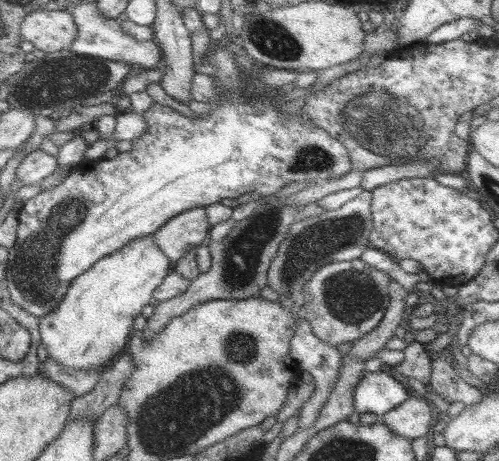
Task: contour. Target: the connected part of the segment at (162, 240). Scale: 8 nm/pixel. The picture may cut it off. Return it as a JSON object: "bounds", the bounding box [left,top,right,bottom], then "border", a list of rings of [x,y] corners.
{"bounds":[151,207,210,263],"border":[[[205,207],[187,209],[167,220],[151,236],[160,252],[174,263],[191,247],[203,244],[210,228],[205,217]]]}

